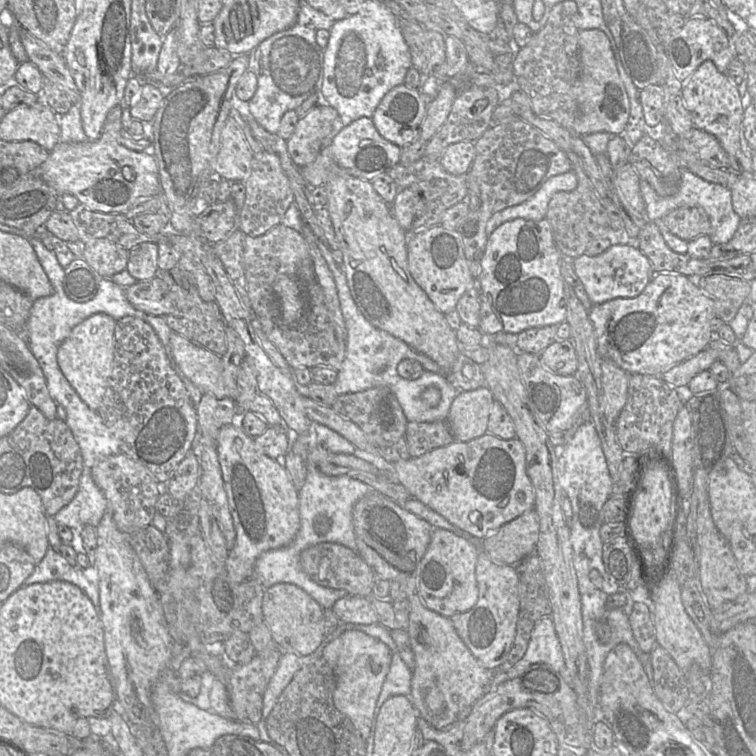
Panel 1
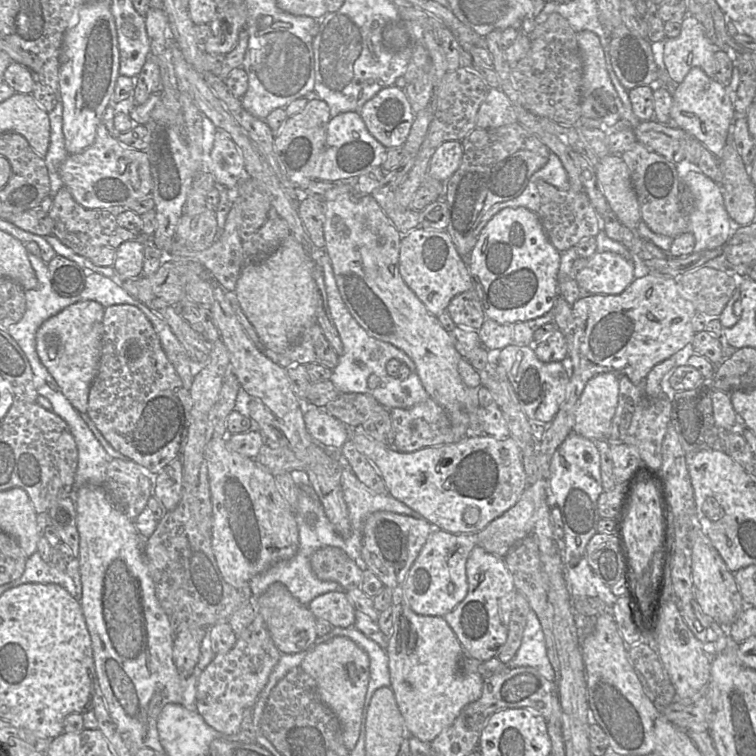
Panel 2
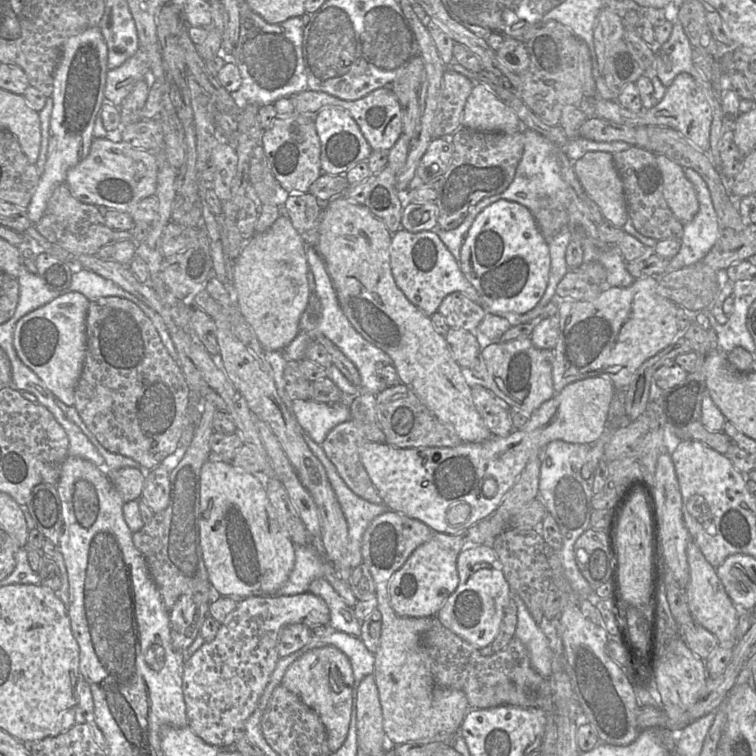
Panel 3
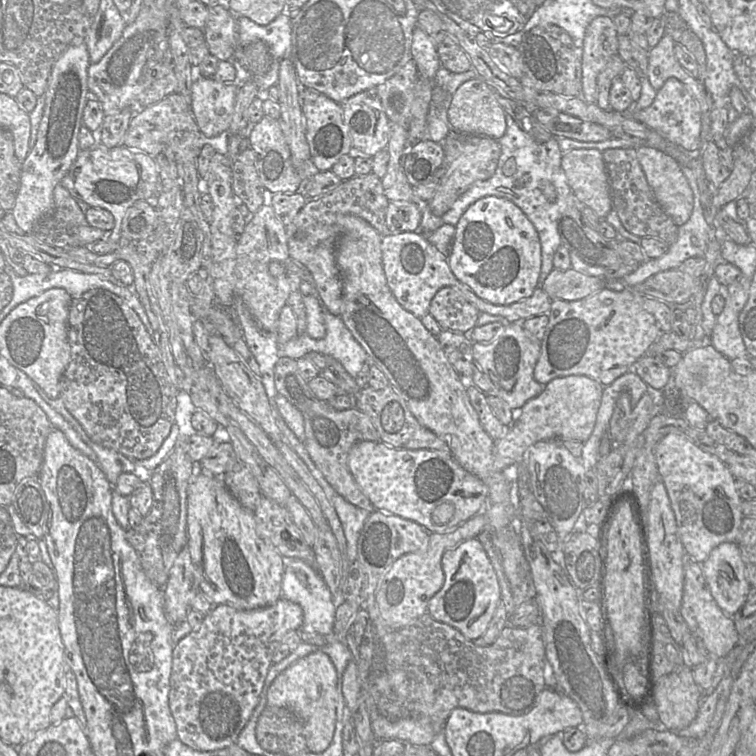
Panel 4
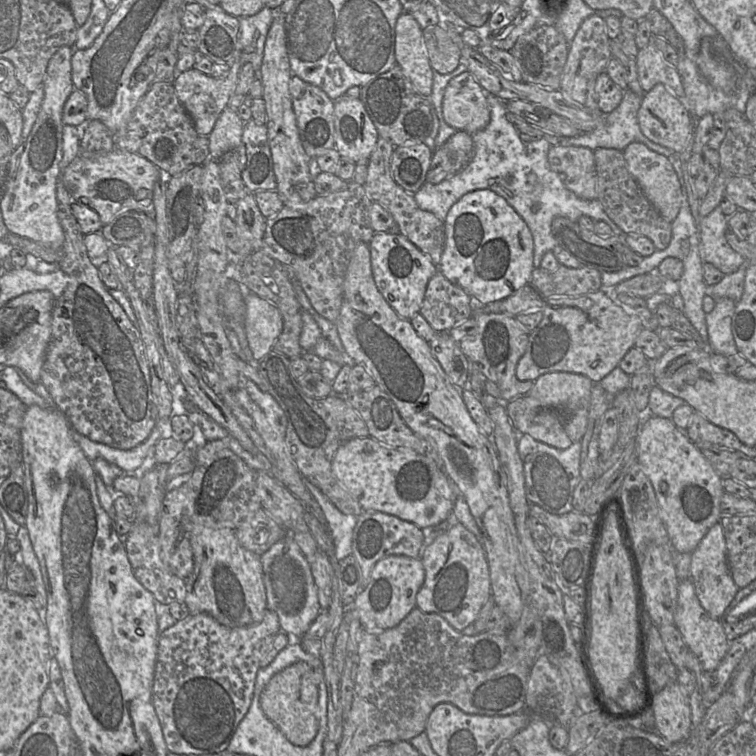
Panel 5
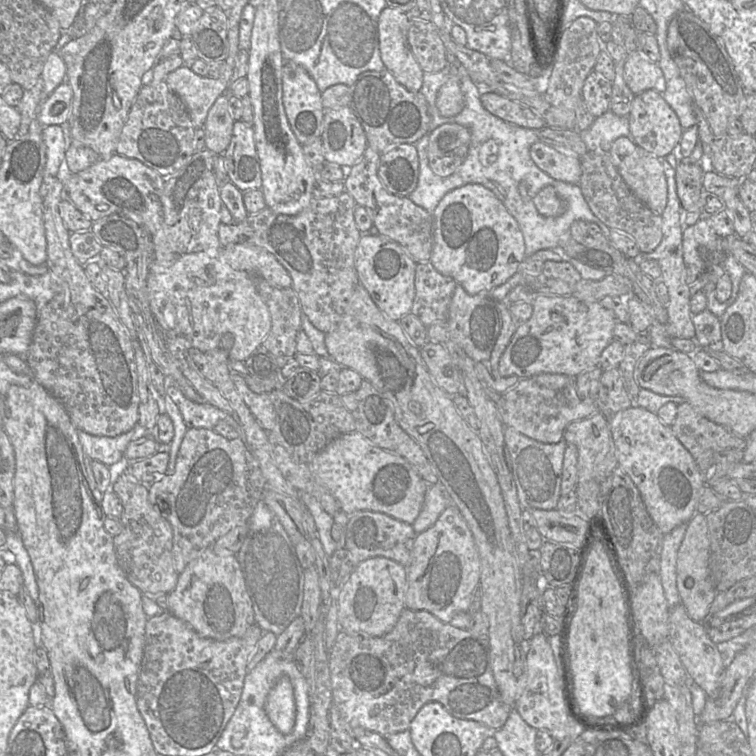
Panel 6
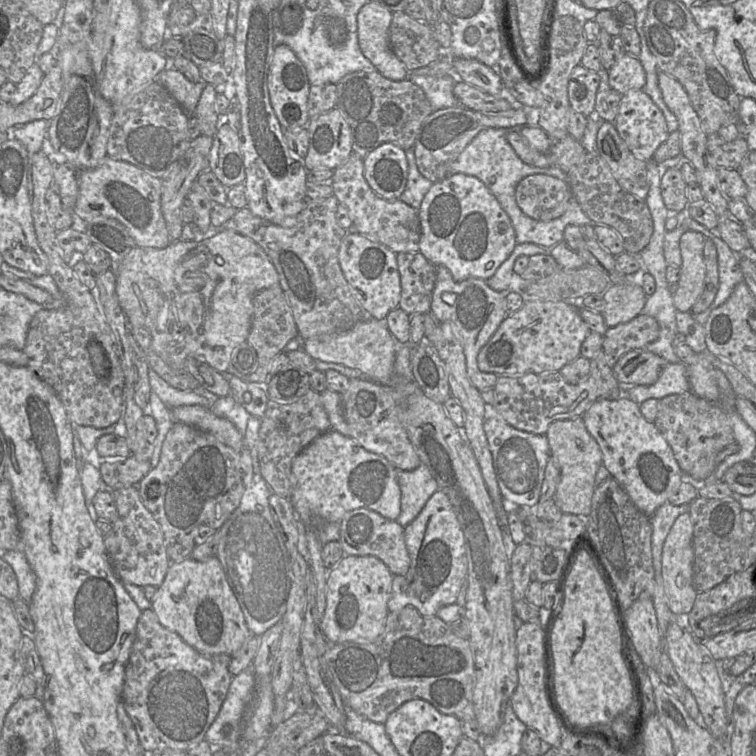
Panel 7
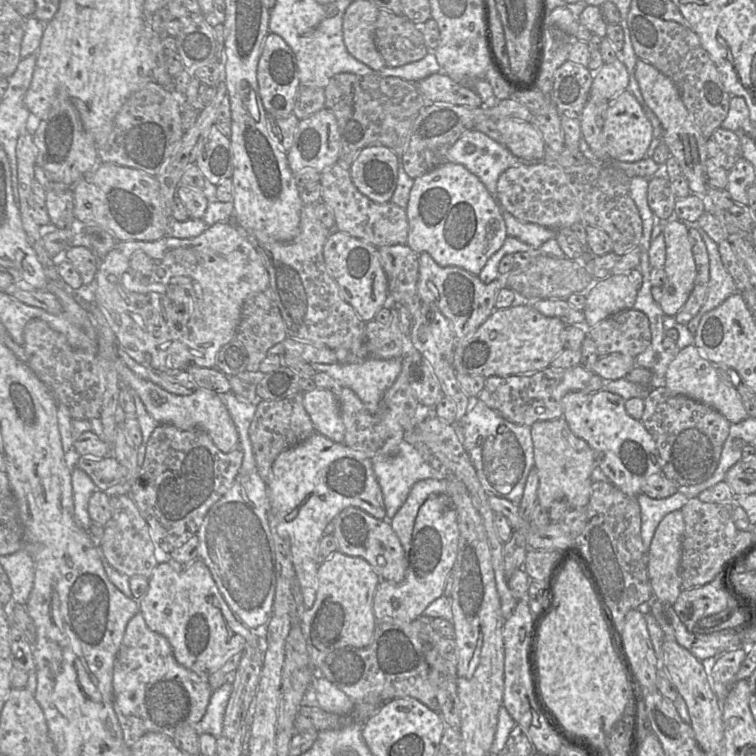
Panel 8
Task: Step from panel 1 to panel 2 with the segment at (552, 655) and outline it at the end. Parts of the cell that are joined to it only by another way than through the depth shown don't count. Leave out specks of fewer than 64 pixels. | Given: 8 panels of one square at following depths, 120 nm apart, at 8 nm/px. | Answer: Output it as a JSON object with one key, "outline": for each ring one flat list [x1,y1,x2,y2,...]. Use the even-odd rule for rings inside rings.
{"outline":[[533,610,527,615,521,646,516,656,508,663,509,668,530,666,552,681,556,674,547,655,545,636,540,621]]}

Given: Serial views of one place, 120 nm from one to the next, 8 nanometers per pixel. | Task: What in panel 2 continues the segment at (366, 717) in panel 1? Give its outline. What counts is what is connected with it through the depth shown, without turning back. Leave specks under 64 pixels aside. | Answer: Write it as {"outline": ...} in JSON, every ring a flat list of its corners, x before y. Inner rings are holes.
{"outline":[[336,636,309,652,299,667,315,681,319,698,339,718,343,729,343,743,351,751,360,737,370,679,367,653,350,638]]}

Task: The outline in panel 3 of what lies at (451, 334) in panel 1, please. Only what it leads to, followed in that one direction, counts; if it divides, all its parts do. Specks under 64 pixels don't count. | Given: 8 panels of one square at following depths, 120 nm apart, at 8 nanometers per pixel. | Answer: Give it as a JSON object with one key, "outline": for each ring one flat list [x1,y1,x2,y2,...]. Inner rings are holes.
{"outline":[[344,197,333,198,324,204,316,251,324,260,339,304,351,325,365,340,389,355,400,383,407,386,463,443,481,443,491,439,493,436,473,403,472,387,462,376,445,336,435,331,430,317,412,304,395,283,389,253,392,233,368,208,349,202]]}

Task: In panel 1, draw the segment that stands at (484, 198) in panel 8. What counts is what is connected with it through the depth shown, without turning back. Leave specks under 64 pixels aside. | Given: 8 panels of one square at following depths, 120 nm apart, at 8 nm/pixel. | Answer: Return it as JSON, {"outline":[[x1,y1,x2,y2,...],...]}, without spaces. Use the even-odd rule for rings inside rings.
{"outline":[[517,218,497,227,488,236,477,277,481,288,479,329,482,333,485,336,499,332,519,334,530,328,565,322,562,259,547,219,534,222]]}

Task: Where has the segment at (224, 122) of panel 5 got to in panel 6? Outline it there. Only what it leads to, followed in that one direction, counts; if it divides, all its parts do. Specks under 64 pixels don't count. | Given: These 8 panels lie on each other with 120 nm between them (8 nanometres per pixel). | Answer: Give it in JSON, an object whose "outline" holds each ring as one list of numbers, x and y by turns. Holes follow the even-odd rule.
{"outline":[[228,88,225,93,217,98,210,108,205,124,206,148,218,155,222,155,229,146,235,120,228,109,228,97,232,94]]}

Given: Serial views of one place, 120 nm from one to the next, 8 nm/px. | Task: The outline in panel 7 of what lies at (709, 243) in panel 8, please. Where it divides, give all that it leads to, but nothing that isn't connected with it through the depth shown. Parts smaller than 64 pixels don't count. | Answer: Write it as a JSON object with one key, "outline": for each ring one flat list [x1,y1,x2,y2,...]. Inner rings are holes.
{"outline":[[683,218,681,225,708,237,716,246,717,250,719,289,712,304,703,312,694,315,695,322,704,325,711,311,729,299,735,287,743,281,744,277,739,265,738,253,733,251,715,233,692,218]]}

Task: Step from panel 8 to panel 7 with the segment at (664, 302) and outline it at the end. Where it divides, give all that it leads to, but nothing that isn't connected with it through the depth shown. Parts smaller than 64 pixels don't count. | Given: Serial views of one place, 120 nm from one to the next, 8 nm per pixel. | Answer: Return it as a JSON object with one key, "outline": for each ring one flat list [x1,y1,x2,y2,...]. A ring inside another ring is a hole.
{"outline":[[689,230,679,241,682,257,679,281,673,294,674,305,679,312,690,312,704,287,706,266,703,249,706,236]]}

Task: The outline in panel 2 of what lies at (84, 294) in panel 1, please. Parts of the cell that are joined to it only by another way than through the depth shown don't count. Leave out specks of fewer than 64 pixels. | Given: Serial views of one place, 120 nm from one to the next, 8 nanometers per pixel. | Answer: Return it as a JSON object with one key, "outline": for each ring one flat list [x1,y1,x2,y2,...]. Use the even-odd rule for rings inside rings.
{"outline":[[58,254,47,267,52,288,63,297,78,296,85,287,86,276,92,272]]}

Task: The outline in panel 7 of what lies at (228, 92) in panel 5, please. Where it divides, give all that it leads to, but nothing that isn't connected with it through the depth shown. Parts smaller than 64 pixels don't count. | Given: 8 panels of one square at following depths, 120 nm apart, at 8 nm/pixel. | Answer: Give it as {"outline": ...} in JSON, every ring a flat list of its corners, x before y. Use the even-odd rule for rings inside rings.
{"outline":[[175,68,160,72,154,82,162,85,188,115,195,115,196,106,206,83,203,81,193,83]]}

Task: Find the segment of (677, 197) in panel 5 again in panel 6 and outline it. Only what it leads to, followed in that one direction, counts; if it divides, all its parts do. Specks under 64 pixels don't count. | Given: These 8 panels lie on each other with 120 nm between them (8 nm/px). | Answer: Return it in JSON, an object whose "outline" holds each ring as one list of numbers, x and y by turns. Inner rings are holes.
{"outline":[[619,137,609,150,611,161,626,185,656,215,663,213,668,201,668,185,661,160,635,144,630,137]]}

